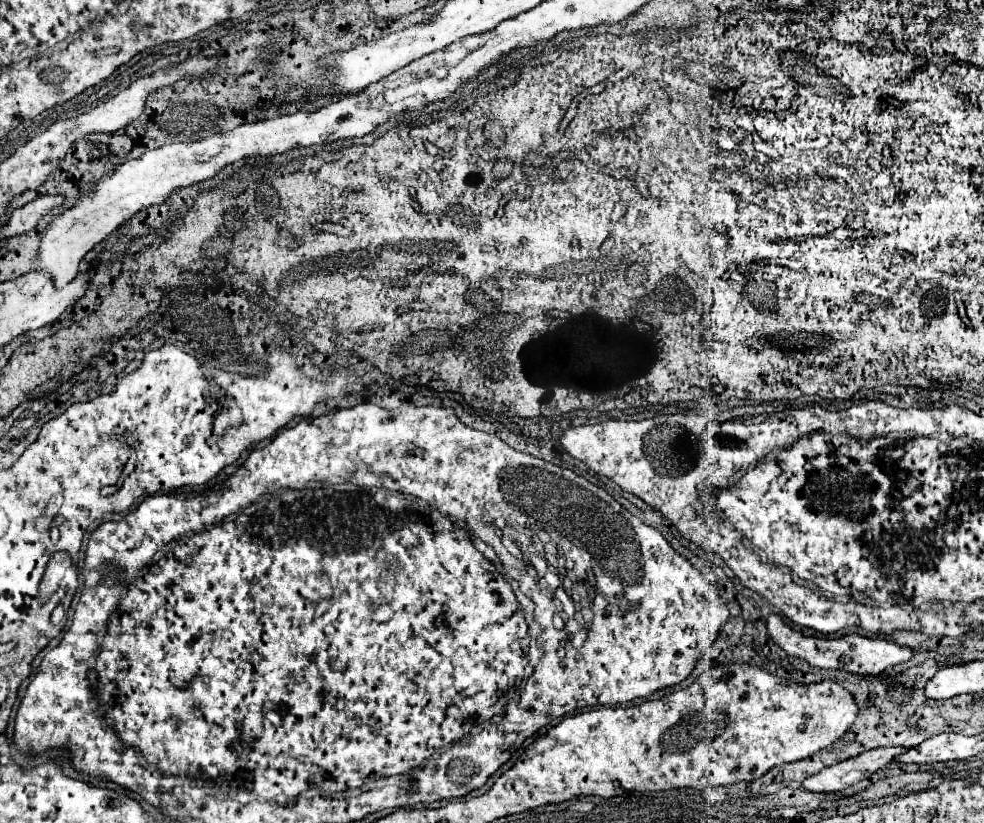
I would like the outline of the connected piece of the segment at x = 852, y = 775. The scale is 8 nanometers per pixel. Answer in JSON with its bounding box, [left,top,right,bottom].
[801,746,903,792]

